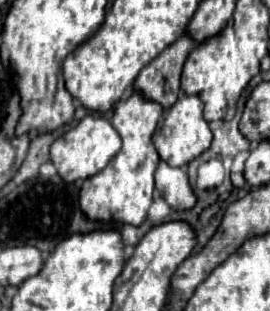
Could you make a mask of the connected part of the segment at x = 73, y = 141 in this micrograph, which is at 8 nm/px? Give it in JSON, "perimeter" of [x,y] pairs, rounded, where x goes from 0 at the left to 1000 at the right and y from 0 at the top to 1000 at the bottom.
{"perimeter":[[[319,370],[274,415],[259,415],[252,428],[237,428],[222,447],[193,460],[185,511],[215,543],[215,563],[244,588],[274,588],[289,576],[319,576],[378,550],[378,537],[393,537],[393,524],[422,505],[422,492],[444,486],[444,473],[452,473],[444,434],[430,428],[407,389],[393,389],[385,376]]]}

